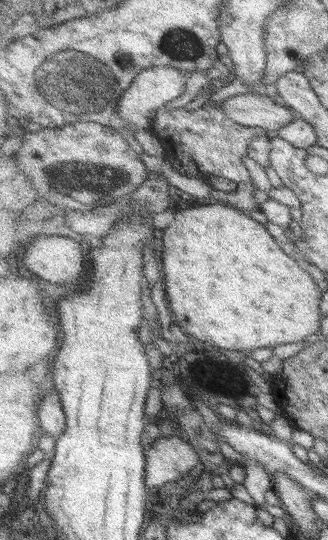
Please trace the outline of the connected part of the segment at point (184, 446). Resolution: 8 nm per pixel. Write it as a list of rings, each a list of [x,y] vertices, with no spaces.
[[[186,437],[160,439],[148,451],[148,488],[178,481],[199,466],[202,466],[201,457]]]

